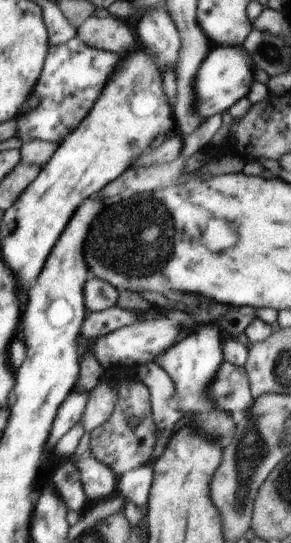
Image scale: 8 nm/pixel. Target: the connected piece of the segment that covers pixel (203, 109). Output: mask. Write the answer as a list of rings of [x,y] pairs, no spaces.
[[[212,46],[198,68],[194,80],[195,112],[205,121],[209,116],[225,112],[239,98],[247,96],[253,82],[253,61],[240,46]]]

